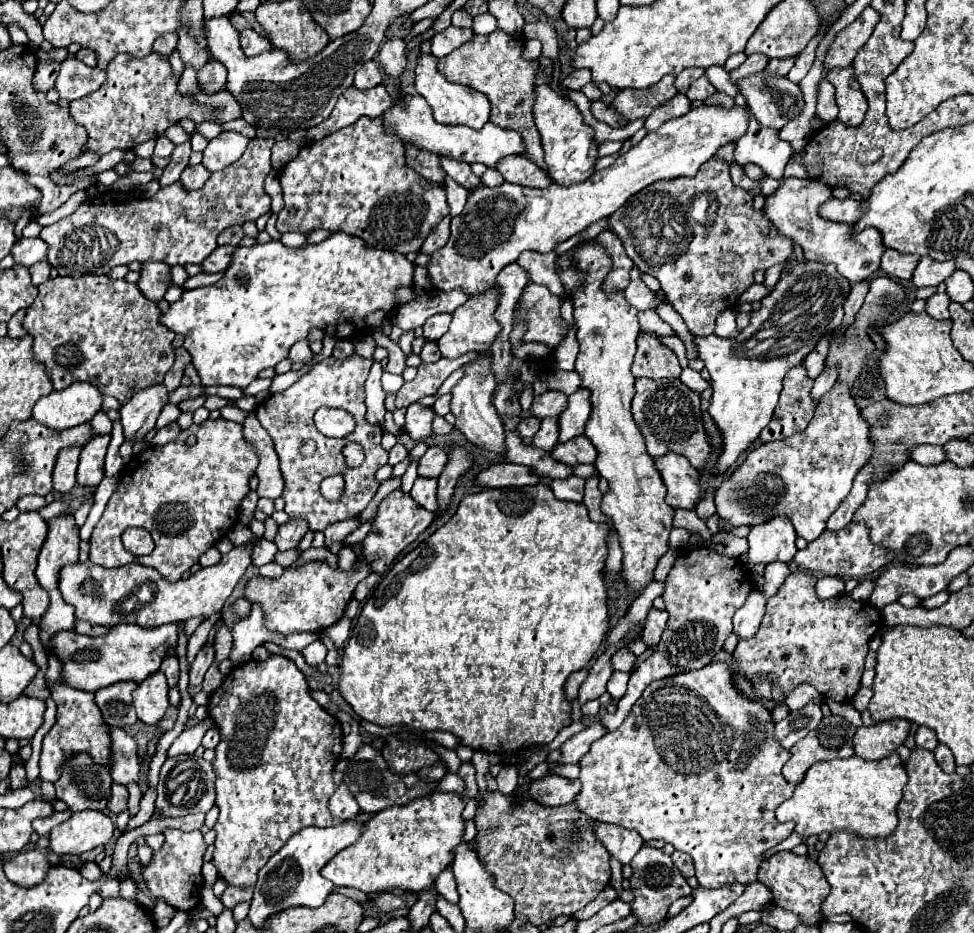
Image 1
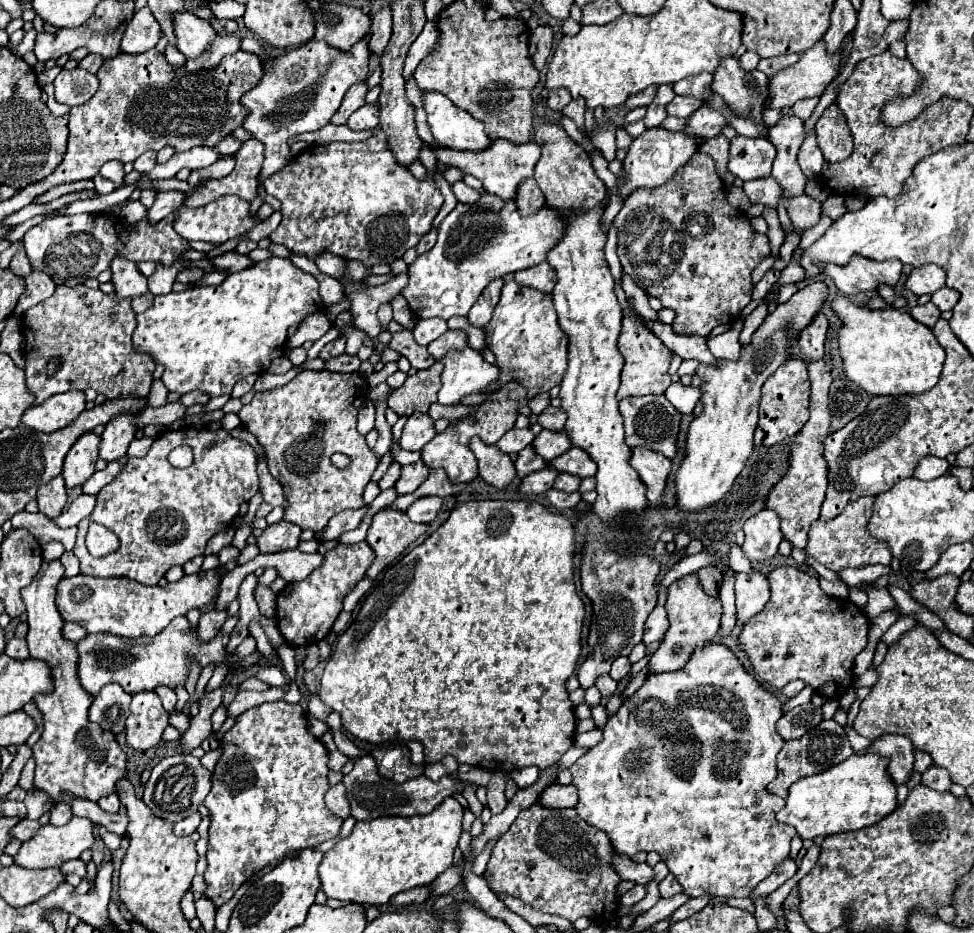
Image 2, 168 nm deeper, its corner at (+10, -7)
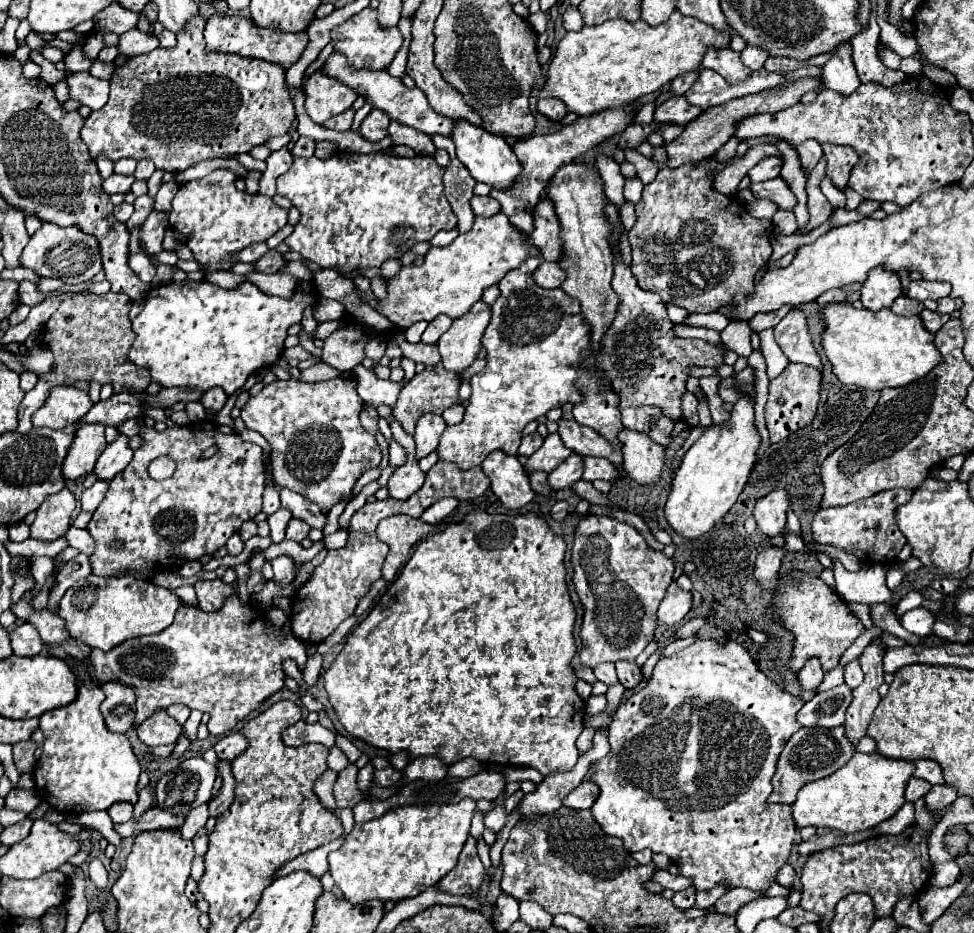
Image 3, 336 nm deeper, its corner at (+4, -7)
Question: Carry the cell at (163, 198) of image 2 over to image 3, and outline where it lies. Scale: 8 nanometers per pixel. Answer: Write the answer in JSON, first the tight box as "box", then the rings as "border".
{"box":[138,210,168,256],"border":[[[156,210],[150,212],[150,216],[142,224],[140,236],[138,236],[138,242],[148,256],[154,256],[154,254],[162,252],[162,238],[164,238],[166,228],[168,228],[166,214],[156,212]]]}

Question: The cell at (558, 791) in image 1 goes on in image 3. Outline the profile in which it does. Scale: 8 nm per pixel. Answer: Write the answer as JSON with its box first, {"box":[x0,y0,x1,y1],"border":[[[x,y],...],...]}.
{"box":[564,780,598,810],"border":[[[584,780],[576,790],[572,790],[566,796],[564,806],[566,808],[576,808],[576,810],[590,810],[596,798],[598,798],[598,786],[594,782]]]}

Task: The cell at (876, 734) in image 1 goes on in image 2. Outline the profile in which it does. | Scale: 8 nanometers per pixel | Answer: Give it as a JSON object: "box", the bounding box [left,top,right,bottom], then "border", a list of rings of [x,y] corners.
{"box":[866,734,914,784],"border":[[[884,734],[876,738],[876,742],[870,744],[866,752],[878,754],[882,758],[888,758],[888,774],[896,784],[902,784],[912,774],[912,762],[914,762],[914,746],[908,738],[900,734]]]}

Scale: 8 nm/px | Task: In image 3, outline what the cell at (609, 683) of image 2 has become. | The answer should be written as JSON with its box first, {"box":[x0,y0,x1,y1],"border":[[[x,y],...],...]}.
{"box":[594,664,618,686],"border":[[[598,664],[598,666],[594,668],[594,674],[596,674],[596,678],[598,678],[600,682],[604,682],[606,686],[612,686],[612,684],[618,682],[616,672],[614,672],[614,664]]]}

